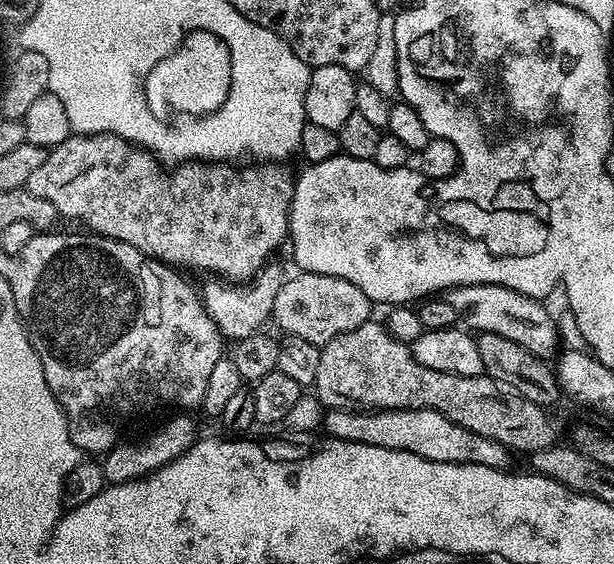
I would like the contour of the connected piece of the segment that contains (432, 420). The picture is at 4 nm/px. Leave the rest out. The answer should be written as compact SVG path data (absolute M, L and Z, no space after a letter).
M334 408L324 413L323 431L331 439L358 442L366 446L382 446L386 450L398 450L418 454L430 462L447 464L477 464L491 468L507 469L514 459L513 453L506 446L494 442L494 438L482 438L474 430L466 430L456 422L450 422L434 410L353 410Z

